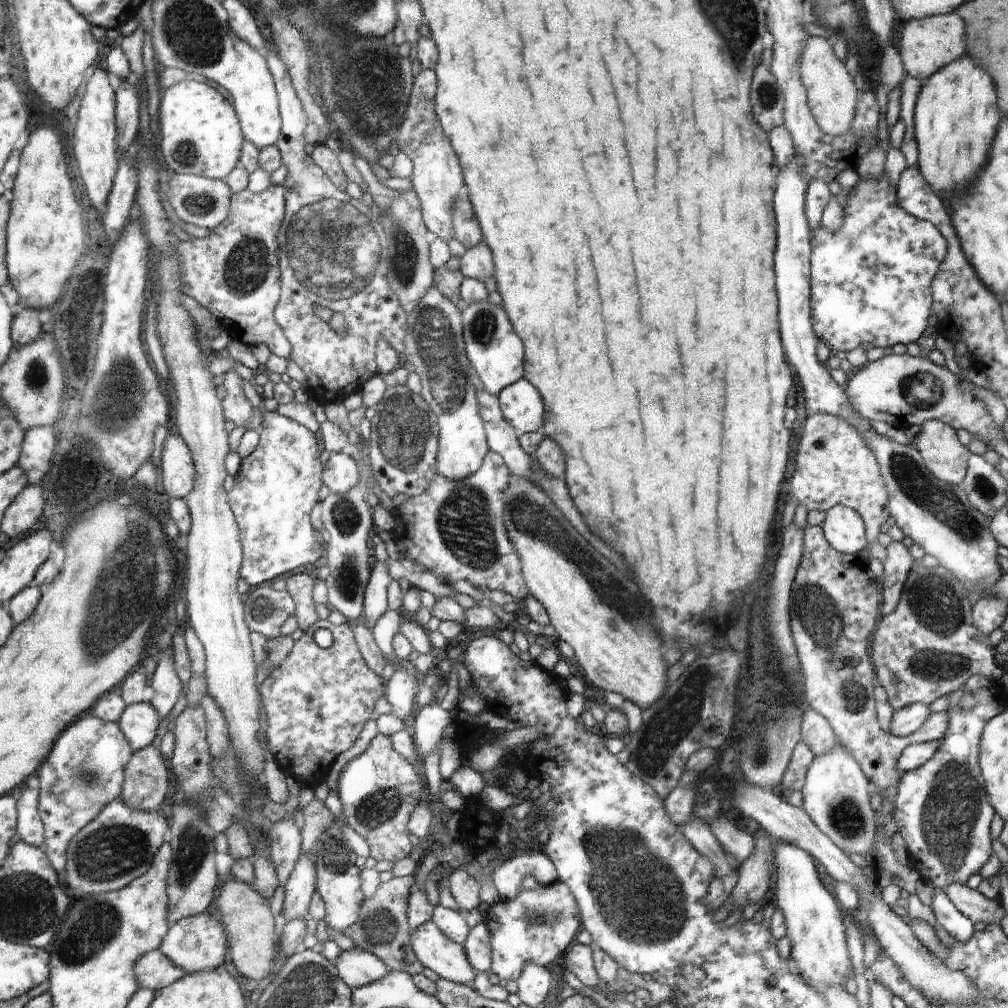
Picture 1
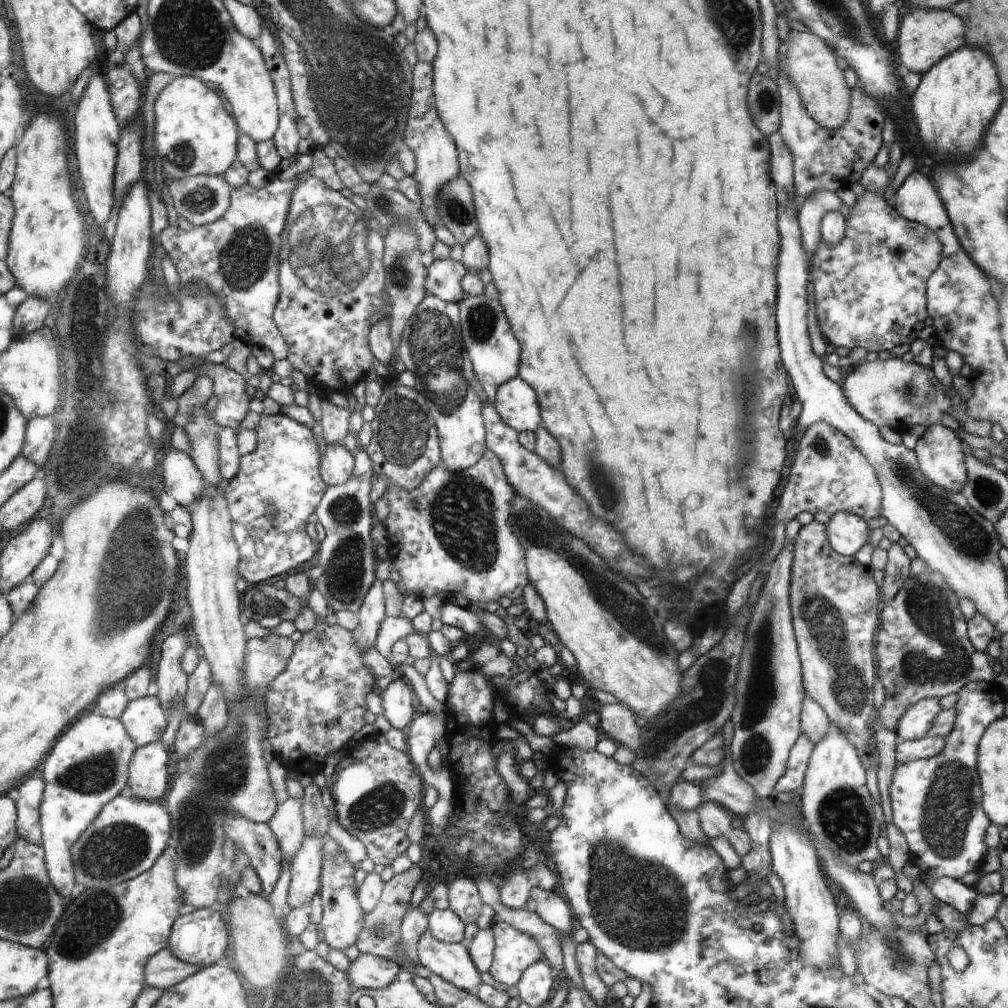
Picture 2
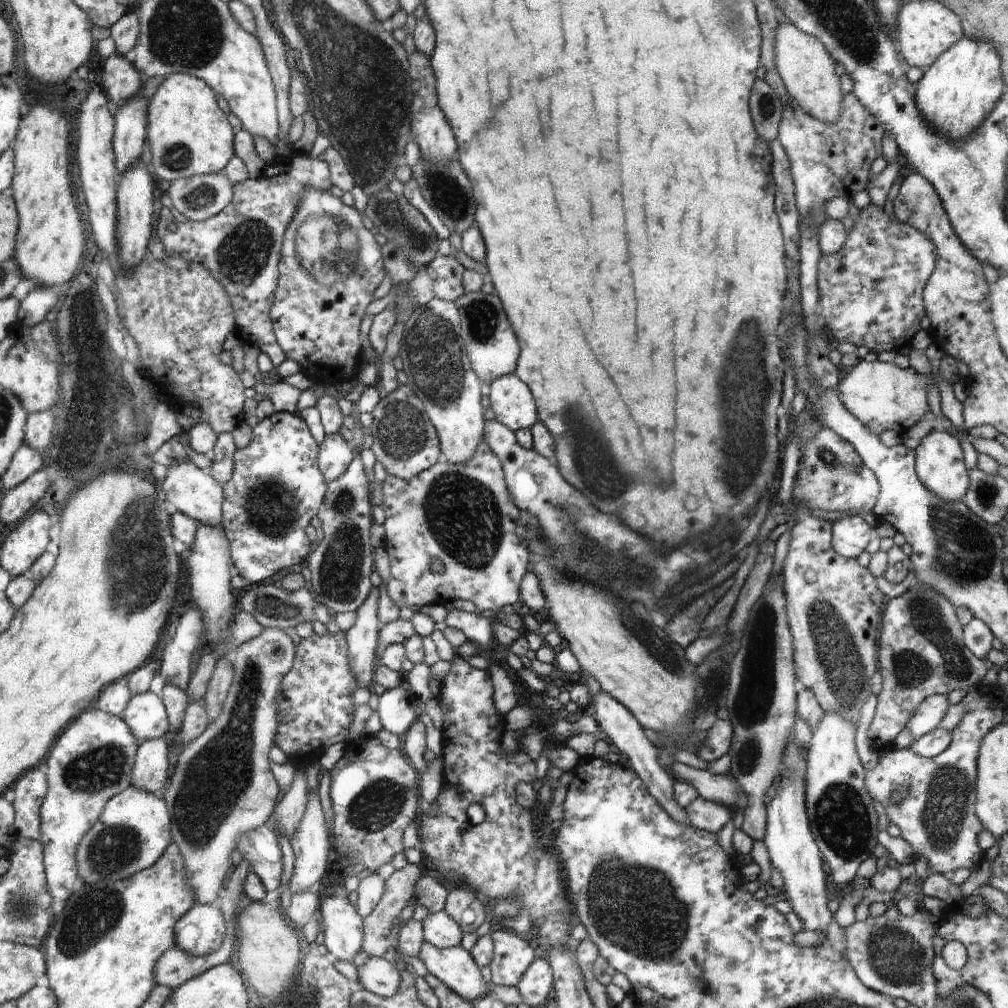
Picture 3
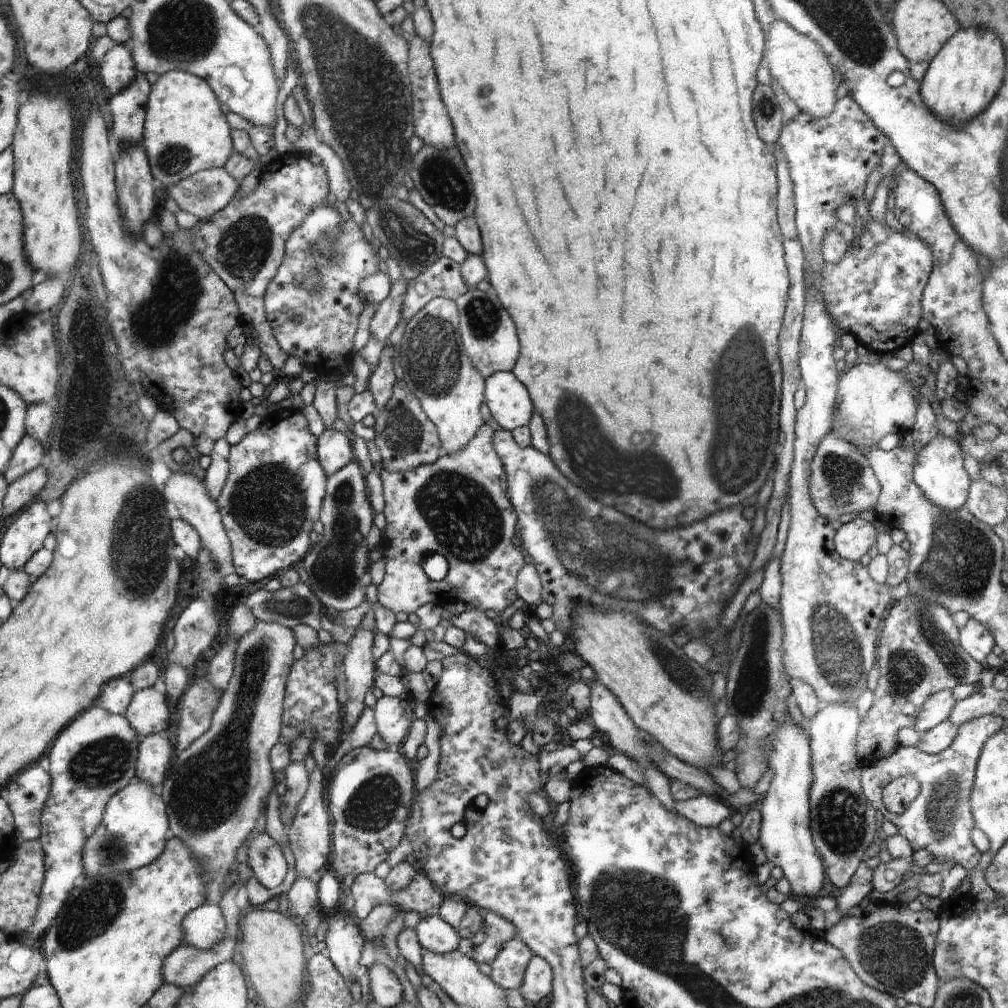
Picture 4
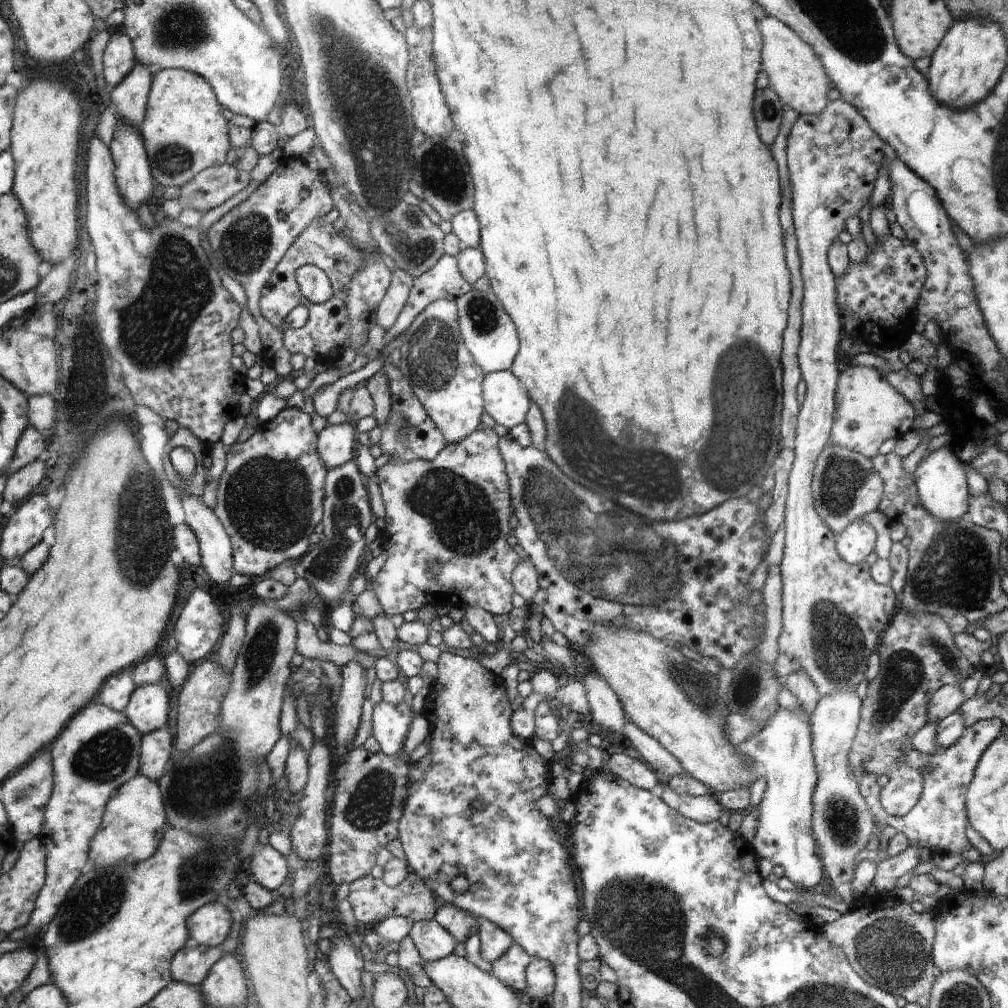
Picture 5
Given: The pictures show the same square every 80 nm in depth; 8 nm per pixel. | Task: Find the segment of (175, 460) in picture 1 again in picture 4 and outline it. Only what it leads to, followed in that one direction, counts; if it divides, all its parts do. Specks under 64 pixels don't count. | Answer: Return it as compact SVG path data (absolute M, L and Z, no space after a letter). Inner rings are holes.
M176 471L161 487L168 502L176 504L181 518L196 528L201 540L202 550L206 549L213 556L213 561L219 570L222 569L226 561L232 561L232 546L225 531L224 521L221 519L217 502L211 497L203 478L201 479L191 472Z

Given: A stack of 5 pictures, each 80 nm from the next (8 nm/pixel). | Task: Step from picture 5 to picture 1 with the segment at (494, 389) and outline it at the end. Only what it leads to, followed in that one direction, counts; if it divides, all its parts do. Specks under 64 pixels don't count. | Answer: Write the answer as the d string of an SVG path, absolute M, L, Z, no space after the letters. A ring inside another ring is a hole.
M518 380L510 384L510 387L500 393L498 400L500 401L502 416L505 416L505 420L513 426L519 438L522 437L522 434L536 433L543 427L544 406L542 406L542 398L540 398L538 390L528 380Z

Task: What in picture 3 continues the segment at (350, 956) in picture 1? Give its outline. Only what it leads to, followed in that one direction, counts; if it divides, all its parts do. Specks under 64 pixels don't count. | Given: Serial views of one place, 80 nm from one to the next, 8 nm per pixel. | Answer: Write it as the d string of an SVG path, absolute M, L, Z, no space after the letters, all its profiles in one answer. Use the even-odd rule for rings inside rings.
M372 955L361 966L358 984L368 992L388 998L399 989L400 972L386 956L375 957Z

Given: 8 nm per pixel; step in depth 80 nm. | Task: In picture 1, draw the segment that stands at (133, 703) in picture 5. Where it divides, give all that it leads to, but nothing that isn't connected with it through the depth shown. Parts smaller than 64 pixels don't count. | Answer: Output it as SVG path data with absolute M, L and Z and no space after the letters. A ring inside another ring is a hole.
M141 701L139 704L126 706L117 724L121 726L133 751L138 751L152 745L160 724L160 716L154 704Z

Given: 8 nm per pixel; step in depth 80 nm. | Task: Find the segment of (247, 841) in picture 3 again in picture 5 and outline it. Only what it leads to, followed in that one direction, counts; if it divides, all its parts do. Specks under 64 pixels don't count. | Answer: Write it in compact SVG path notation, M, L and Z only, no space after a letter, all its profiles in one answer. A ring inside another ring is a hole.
M270 841L262 845L250 860L254 880L269 891L278 888L288 878L287 858L284 858L278 850L274 850L272 844Z

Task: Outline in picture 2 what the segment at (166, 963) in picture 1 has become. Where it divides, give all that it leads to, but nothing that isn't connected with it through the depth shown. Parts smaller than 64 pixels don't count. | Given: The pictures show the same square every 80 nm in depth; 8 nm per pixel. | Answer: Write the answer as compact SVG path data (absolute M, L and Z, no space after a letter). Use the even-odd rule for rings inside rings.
M166 947L148 960L148 964L146 964L146 986L165 991L204 967L206 965L193 965L181 961Z

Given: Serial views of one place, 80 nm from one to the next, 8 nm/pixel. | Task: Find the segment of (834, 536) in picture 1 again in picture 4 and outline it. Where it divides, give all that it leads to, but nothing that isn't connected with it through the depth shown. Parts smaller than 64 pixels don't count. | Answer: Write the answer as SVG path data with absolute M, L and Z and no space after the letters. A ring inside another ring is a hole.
M857 517L836 527L836 552L846 560L858 562L876 542L876 530L870 522Z

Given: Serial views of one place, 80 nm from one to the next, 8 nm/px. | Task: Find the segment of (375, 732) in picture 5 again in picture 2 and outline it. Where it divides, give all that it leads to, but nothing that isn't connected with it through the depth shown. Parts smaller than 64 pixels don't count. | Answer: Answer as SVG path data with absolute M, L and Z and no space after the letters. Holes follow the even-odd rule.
M397 673L397 676L380 693L383 715L394 729L406 730L410 720L414 718L414 702L412 702L412 688L407 679Z

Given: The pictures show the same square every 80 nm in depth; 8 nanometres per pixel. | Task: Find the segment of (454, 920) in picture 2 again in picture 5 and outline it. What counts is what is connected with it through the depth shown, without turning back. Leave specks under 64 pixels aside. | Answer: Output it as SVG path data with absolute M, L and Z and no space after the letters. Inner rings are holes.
M436 919L414 922L409 937L414 941L424 962L452 955L458 943L446 928L436 922Z

